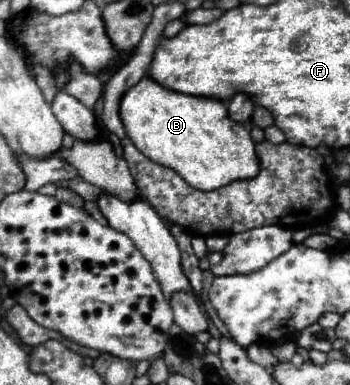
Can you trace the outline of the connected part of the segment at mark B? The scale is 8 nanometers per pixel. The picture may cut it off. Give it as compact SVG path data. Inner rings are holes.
M144 75L120 99L120 119L132 143L152 161L176 169L184 181L200 191L220 189L236 179L258 175L260 163L246 125L228 117L226 103L212 97L184 95L162 87Z

